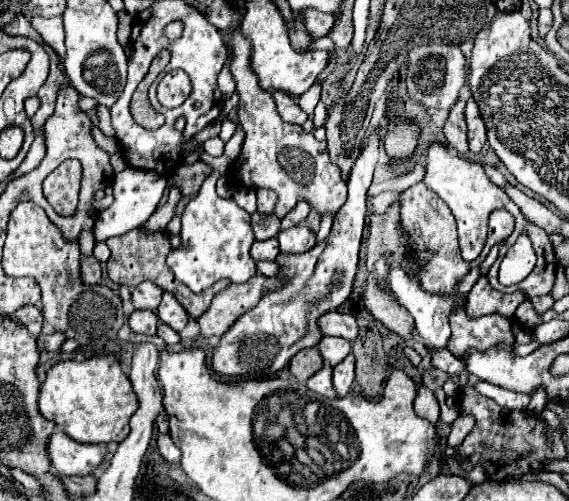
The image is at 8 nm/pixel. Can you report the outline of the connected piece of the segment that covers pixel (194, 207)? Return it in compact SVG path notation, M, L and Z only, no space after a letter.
M212 171L202 183L200 193L190 199L182 215L182 247L168 255L168 267L174 271L176 279L188 285L194 293L212 287L220 279L230 279L234 283L244 283L256 275L254 259L250 257L250 247L254 243L254 233L250 227L250 215L236 205L234 199L222 199L216 193L216 181L220 173Z

